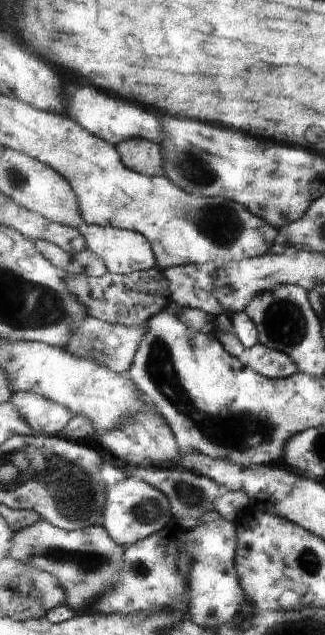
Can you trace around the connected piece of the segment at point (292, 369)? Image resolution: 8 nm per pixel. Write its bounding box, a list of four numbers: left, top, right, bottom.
[241,343,300,379]

